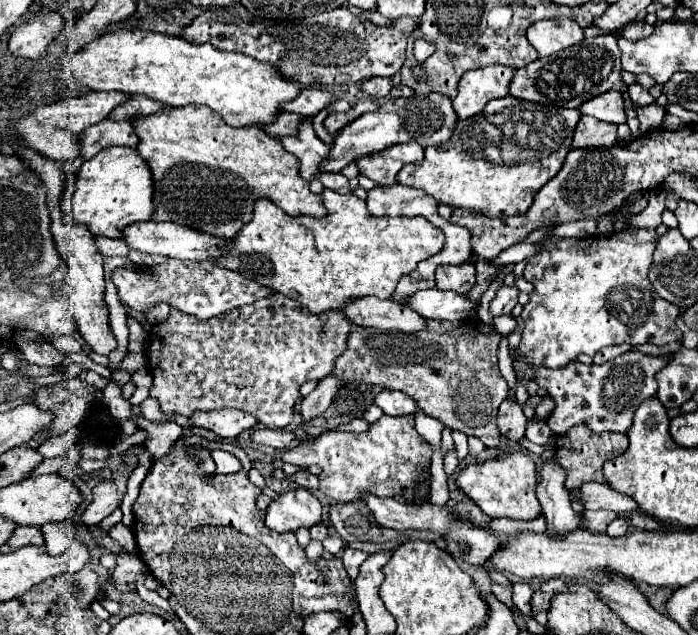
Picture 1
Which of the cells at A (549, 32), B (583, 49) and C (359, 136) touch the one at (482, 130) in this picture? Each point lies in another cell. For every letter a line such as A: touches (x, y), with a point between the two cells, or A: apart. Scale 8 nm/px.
A: apart
B: touches (542, 102)
C: touches (445, 140)

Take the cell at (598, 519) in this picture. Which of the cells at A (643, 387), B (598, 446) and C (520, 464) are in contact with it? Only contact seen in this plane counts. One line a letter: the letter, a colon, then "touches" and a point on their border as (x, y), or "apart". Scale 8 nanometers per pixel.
A: apart
B: apart
C: apart

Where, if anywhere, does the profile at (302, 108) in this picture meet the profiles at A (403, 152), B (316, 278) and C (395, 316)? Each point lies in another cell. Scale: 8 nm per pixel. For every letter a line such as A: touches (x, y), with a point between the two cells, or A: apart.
A: apart
B: apart
C: apart

